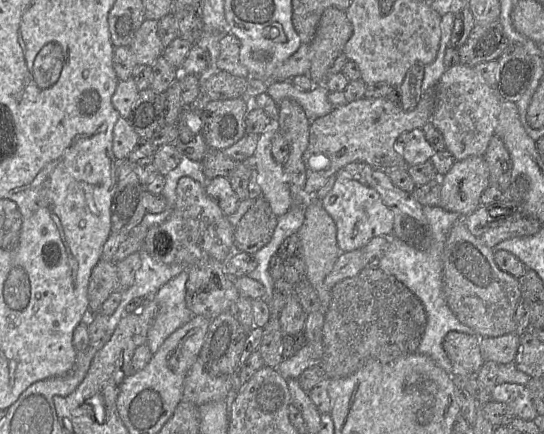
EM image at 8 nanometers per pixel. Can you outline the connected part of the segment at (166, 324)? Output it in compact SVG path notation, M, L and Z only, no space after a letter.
M184 270L164 284L154 295L158 304L158 314L148 331L145 343L152 354L157 352L173 332L194 316L185 301L187 279L188 272Z

